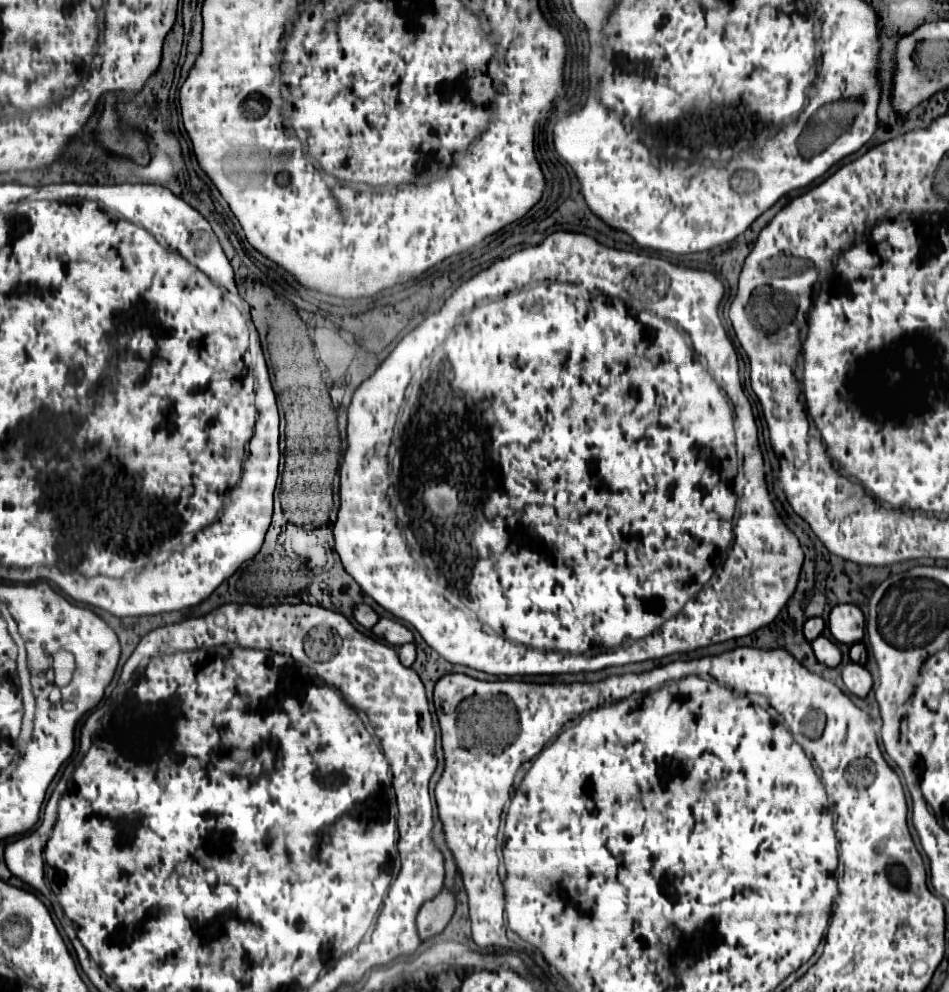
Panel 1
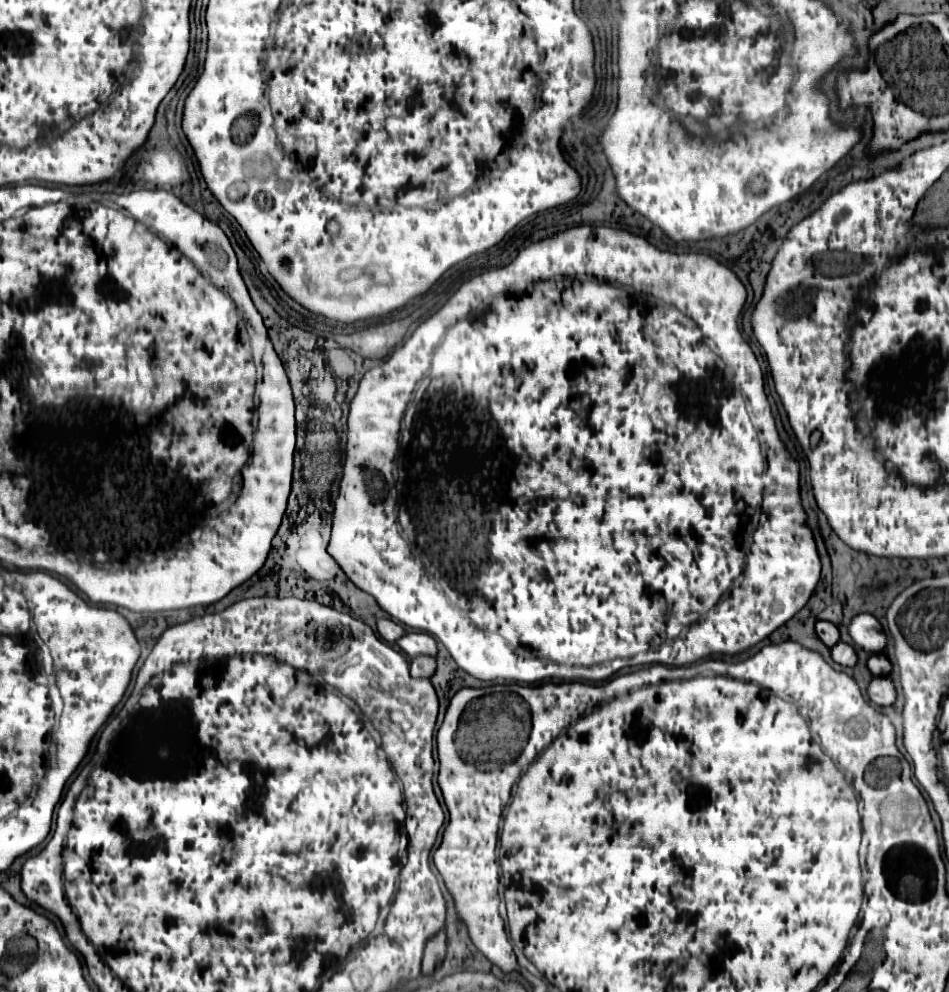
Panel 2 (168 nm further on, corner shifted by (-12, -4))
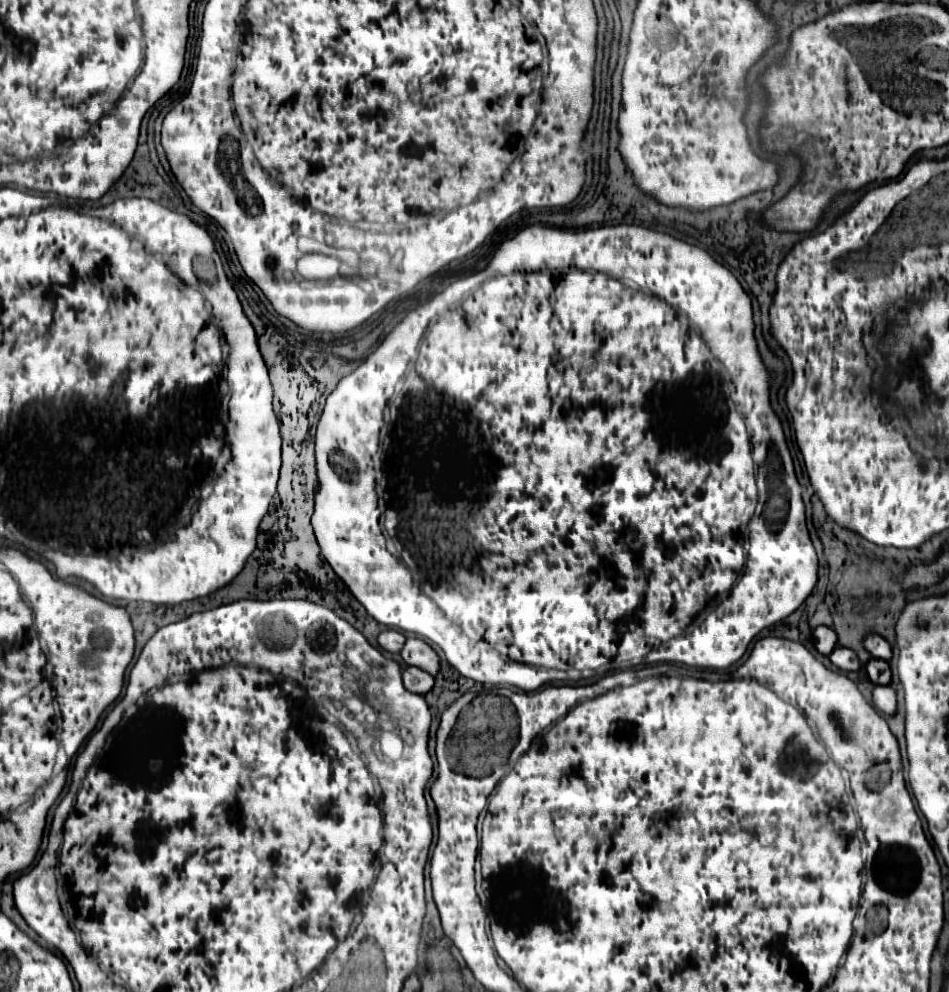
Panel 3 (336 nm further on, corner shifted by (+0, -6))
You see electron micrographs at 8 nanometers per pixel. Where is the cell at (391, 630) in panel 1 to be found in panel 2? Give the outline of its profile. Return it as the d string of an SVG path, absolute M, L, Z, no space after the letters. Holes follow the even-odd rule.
M410 631L406 633L400 641L398 641L400 649L408 655L408 657L418 657L418 655L430 655L430 657L436 657L438 655L438 647L436 647L436 641L434 637L430 637L428 633L416 633L416 631Z

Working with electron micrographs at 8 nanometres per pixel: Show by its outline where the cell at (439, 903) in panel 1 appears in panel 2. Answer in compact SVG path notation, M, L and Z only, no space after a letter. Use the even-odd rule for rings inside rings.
M440 931L426 945L424 959L422 959L422 975L432 975L436 967L442 963L444 955L446 955L446 933Z

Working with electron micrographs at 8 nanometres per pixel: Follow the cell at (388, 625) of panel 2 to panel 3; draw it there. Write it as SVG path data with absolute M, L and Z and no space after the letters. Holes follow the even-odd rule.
M392 629L380 631L380 635L378 635L380 647L382 647L384 651L388 651L388 653L400 653L404 641L406 641L406 637L404 637L402 633L398 633L398 631L392 631Z

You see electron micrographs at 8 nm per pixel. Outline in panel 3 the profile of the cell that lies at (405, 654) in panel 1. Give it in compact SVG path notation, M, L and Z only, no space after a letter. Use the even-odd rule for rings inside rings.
M406 667L404 673L402 673L402 679L404 679L404 687L408 691L414 691L414 693L428 693L434 685L434 677L418 667Z

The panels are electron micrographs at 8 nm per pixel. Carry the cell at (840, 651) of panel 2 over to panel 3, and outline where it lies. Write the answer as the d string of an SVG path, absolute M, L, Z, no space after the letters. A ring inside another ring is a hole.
M836 647L828 657L830 657L830 661L832 661L838 669L842 669L842 671L858 671L858 669L860 669L860 661L858 661L858 657L854 655L852 649Z

